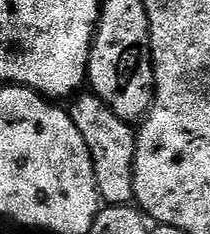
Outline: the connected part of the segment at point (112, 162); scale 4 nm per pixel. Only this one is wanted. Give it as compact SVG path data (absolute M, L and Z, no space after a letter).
M80 93L71 104L72 106L69 106L71 119L73 124L77 124L77 132L81 132L81 140L85 140L85 148L89 148L89 156L93 160L100 203L108 206L126 206L134 203L133 164L136 127L130 122L121 120L121 116L110 110L105 100L101 100L96 94Z

